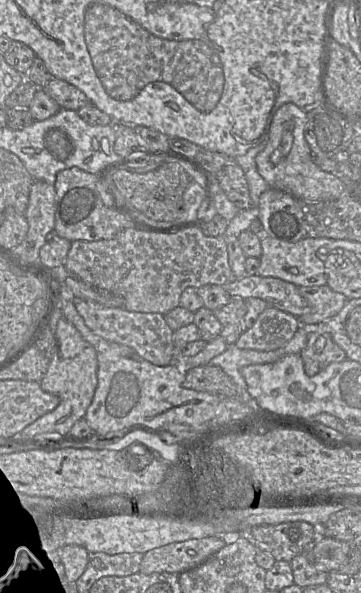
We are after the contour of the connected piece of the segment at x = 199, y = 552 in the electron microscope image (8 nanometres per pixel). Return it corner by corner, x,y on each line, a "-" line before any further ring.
211,536
157,547
143,555
139,572
180,574
198,567
225,545
221,536

